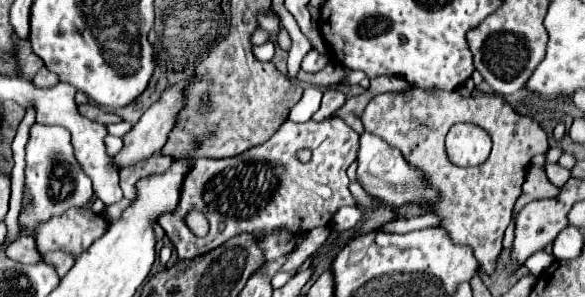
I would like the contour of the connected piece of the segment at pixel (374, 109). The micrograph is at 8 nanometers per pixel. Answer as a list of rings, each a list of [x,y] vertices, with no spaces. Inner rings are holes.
[[[409,87],[401,93],[375,95],[365,107],[361,121],[365,131],[375,133],[387,145],[399,149],[411,167],[425,173],[425,181],[439,193],[439,201],[423,203],[421,209],[441,217],[441,229],[449,233],[453,243],[473,249],[475,259],[487,275],[493,275],[501,253],[503,233],[511,223],[513,207],[521,195],[531,159],[547,153],[549,135],[535,117],[517,113],[499,95],[461,97],[457,91]],[[455,123],[475,123],[489,131],[493,149],[485,163],[477,167],[457,167],[445,151],[445,137]]]

